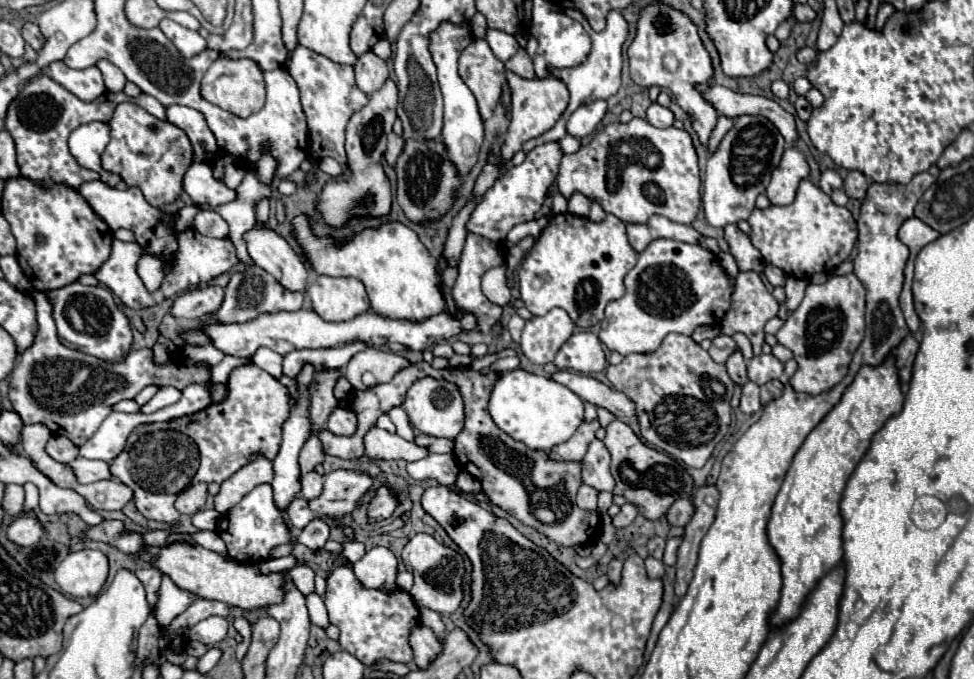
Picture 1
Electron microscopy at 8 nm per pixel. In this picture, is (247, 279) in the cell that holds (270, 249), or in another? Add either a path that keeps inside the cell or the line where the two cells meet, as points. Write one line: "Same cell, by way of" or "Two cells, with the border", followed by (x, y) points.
Two cells, with the border (252, 264), (258, 265), (261, 269), (267, 271), (269, 275), (275, 277), (287, 291), (306, 294)

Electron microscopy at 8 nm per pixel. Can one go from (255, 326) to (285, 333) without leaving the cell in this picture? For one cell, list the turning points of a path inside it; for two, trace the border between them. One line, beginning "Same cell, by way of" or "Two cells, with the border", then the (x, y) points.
Same cell, by way of (271, 331)

